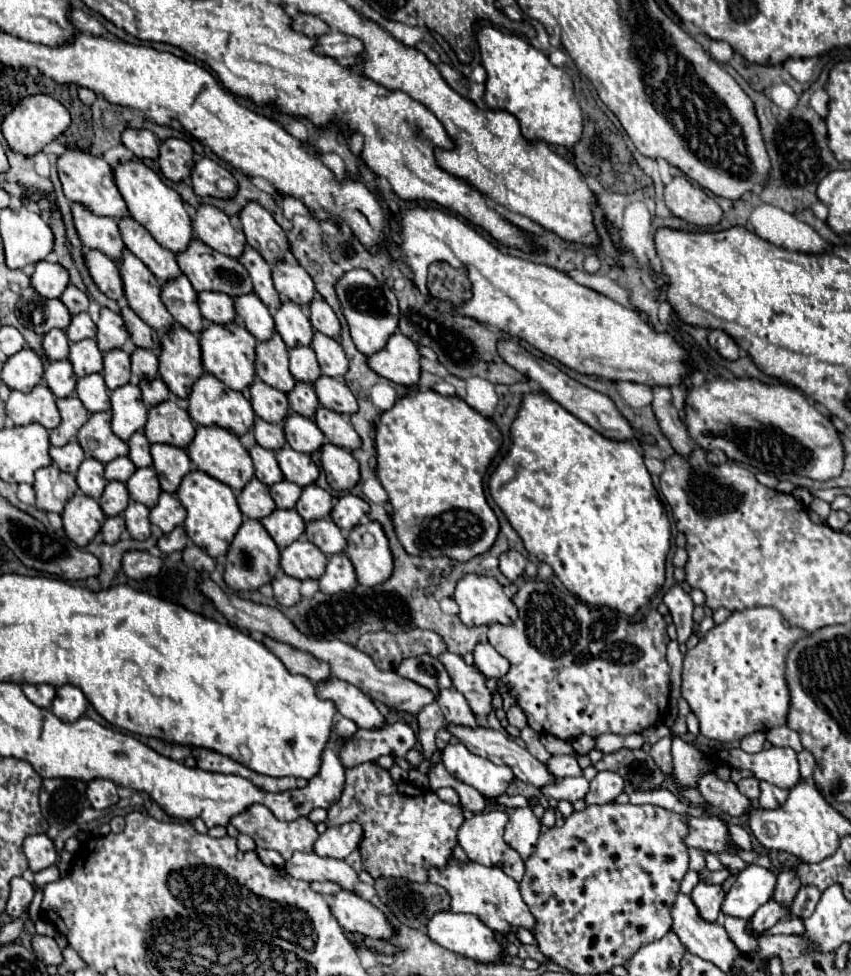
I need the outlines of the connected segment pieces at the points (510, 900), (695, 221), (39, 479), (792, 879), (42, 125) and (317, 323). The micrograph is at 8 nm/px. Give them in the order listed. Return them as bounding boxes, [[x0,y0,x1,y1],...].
[[429,857,537,935],[665,177,723,227],[33,465,77,513],[771,869,801,909],[3,93,71,157],[309,295,339,339]]

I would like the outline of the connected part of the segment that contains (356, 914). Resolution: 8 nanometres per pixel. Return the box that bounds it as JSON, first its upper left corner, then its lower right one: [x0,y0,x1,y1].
[331,891,395,941]

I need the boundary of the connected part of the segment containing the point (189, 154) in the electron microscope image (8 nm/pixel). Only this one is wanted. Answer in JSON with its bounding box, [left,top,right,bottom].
[159,139,193,181]

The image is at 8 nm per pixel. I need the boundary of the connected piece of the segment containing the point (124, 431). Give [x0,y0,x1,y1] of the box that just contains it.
[111,385,147,441]

